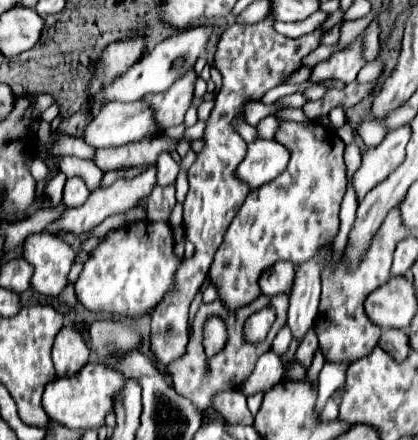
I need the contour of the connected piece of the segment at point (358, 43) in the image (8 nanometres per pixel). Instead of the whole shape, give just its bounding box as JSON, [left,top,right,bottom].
[309,38,365,83]

